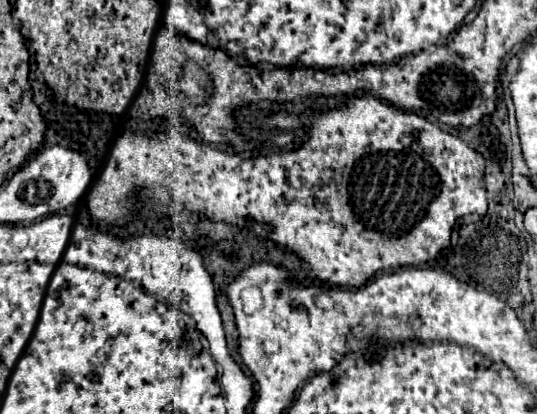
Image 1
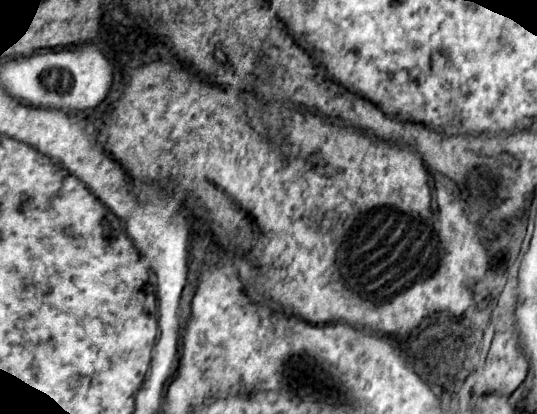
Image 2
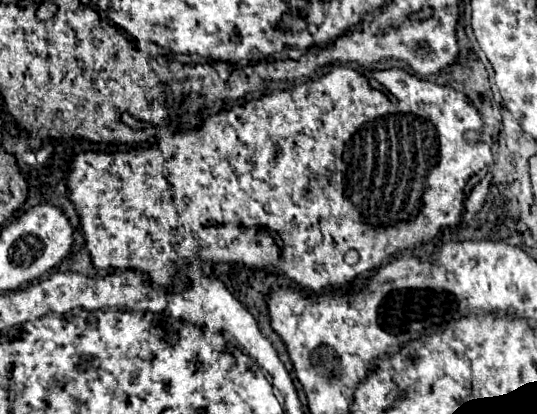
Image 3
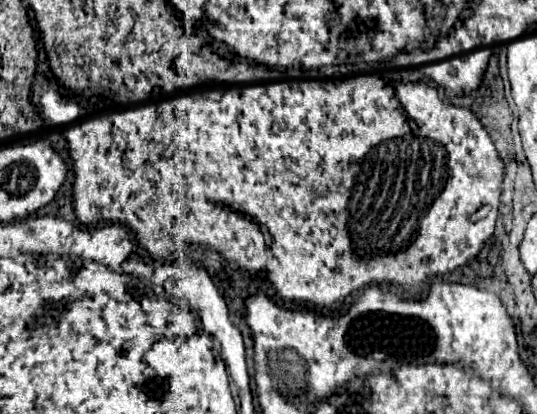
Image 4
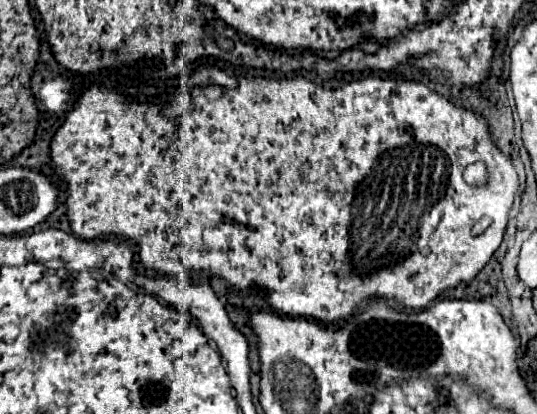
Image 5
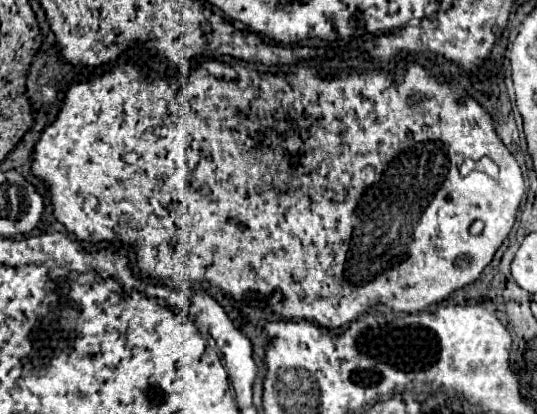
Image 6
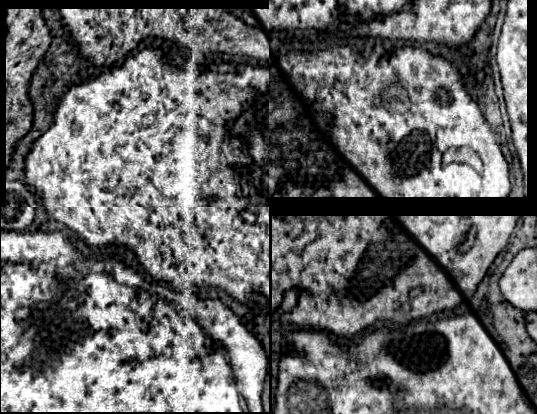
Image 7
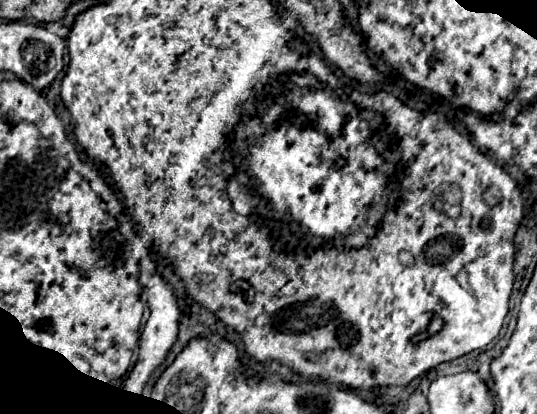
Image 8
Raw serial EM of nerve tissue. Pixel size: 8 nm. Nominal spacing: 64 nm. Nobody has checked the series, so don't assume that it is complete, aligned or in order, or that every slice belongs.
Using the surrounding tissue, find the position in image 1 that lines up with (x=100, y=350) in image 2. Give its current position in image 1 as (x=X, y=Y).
(x=173, y=407)

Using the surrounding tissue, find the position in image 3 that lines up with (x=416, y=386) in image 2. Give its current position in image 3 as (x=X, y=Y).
(x=497, y=248)

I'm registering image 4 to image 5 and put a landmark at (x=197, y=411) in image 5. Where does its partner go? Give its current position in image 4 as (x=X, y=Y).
(x=196, y=408)

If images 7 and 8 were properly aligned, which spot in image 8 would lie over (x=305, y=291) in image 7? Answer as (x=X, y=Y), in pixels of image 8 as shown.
(x=247, y=289)

